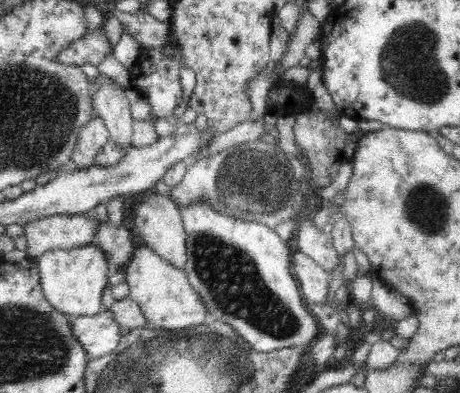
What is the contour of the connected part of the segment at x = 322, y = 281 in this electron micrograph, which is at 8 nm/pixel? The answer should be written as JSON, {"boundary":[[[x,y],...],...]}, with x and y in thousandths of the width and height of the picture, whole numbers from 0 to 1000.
{"boundary":[[[641,641],[633,654],[635,692],[665,771],[700,771],[715,751],[717,695],[670,649]]]}

